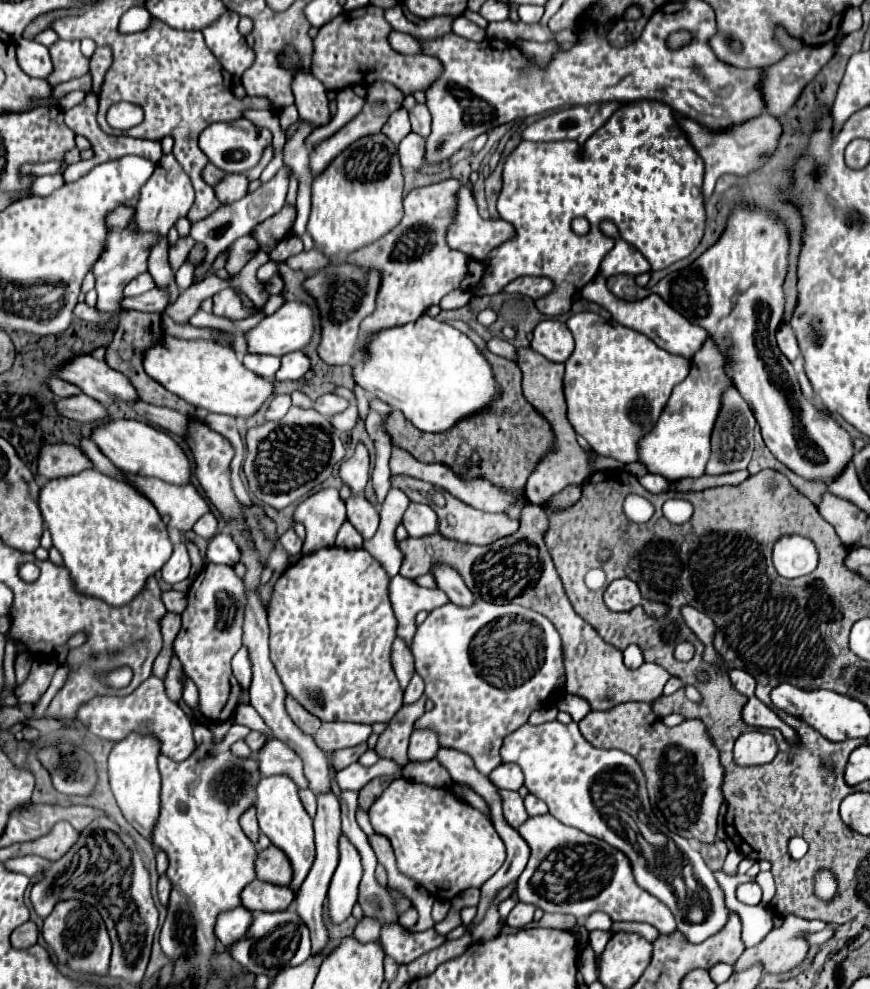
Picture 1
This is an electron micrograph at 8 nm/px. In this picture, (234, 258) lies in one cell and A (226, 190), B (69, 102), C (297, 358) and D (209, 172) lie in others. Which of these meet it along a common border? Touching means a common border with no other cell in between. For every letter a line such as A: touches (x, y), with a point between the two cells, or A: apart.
A: apart
B: apart
C: apart
D: apart

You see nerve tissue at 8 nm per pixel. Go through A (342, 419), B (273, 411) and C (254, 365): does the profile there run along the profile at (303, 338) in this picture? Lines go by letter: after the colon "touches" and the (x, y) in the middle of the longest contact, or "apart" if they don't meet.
A: apart
B: apart
C: touches (264, 353)

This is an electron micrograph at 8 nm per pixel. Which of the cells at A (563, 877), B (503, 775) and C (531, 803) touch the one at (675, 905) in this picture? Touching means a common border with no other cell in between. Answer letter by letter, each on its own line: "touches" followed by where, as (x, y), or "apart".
A: touches (625, 857)
B: touches (519, 767)
C: touches (540, 799)

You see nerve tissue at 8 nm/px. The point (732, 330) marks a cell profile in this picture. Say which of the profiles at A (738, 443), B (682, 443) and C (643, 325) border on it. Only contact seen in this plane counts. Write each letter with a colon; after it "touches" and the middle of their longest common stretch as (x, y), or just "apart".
A: touches (747, 403)
B: touches (723, 357)
C: touches (681, 314)

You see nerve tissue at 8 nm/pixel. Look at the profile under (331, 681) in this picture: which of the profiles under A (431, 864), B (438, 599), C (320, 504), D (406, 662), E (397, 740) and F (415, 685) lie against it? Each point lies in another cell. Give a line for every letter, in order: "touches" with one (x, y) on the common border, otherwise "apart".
A: apart
B: touches (392, 608)
C: touches (318, 549)
D: touches (392, 665)
E: touches (395, 714)
F: touches (402, 696)

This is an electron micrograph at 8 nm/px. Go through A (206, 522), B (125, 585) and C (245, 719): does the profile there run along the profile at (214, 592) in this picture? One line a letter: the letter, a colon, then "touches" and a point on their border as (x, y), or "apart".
A: apart
B: apart
C: touches (233, 712)

